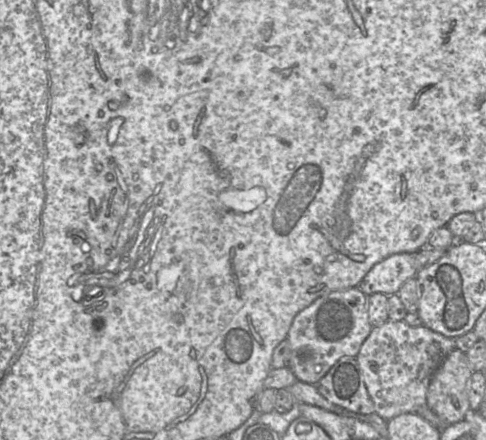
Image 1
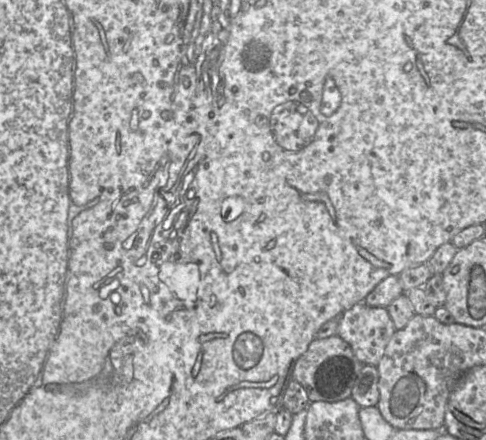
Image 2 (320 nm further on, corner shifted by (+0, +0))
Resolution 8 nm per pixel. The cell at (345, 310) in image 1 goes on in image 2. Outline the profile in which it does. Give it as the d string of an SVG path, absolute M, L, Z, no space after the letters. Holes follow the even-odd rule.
M361 302L340 315L336 335L349 344L361 363L377 366L395 331L395 325L385 307L370 307Z

